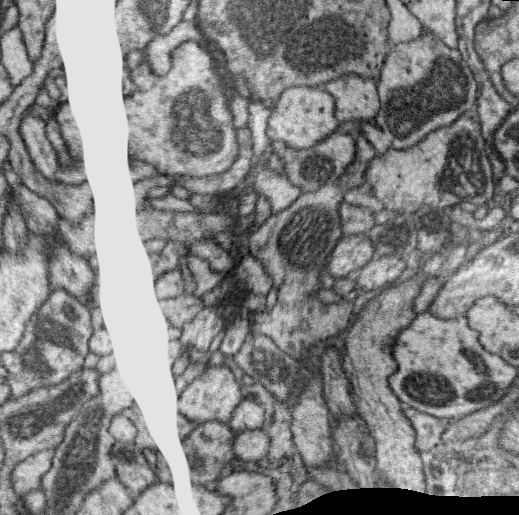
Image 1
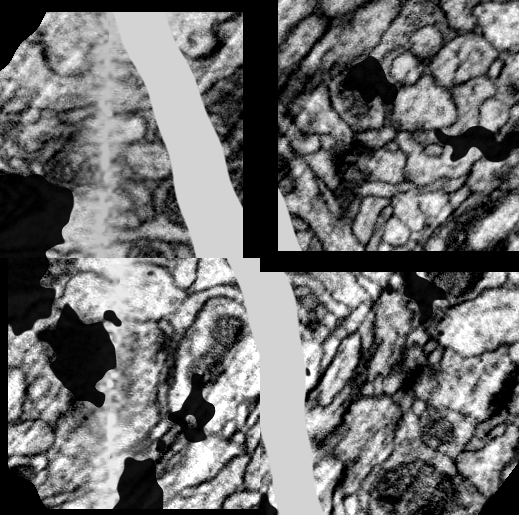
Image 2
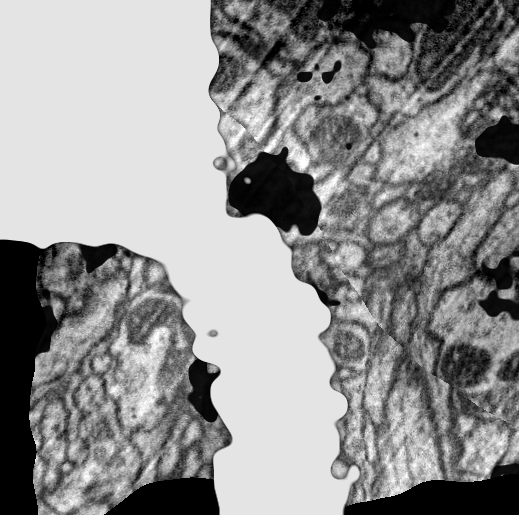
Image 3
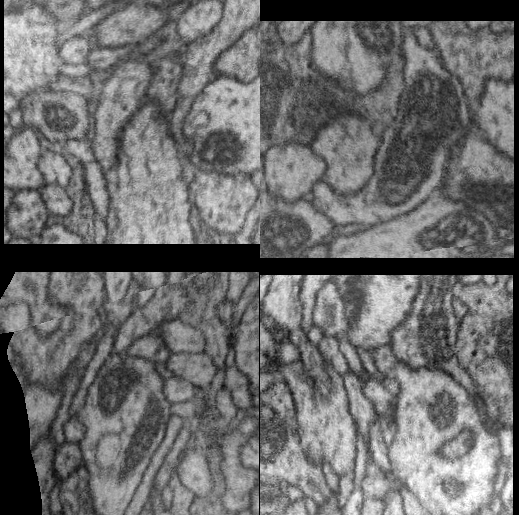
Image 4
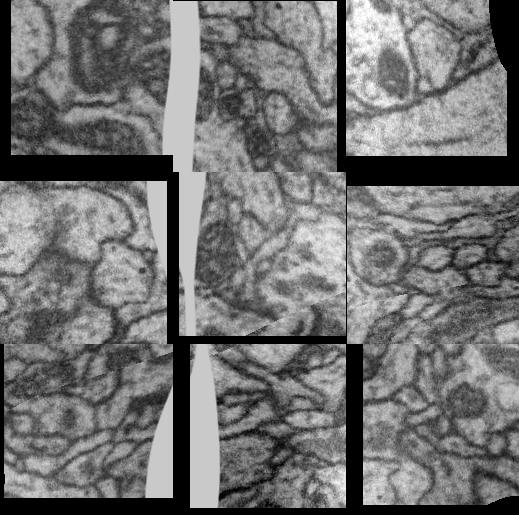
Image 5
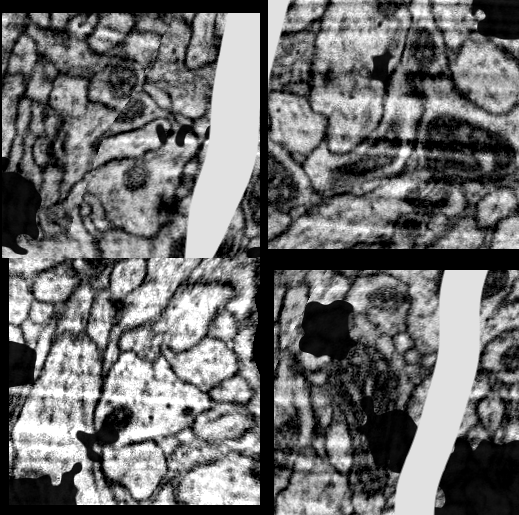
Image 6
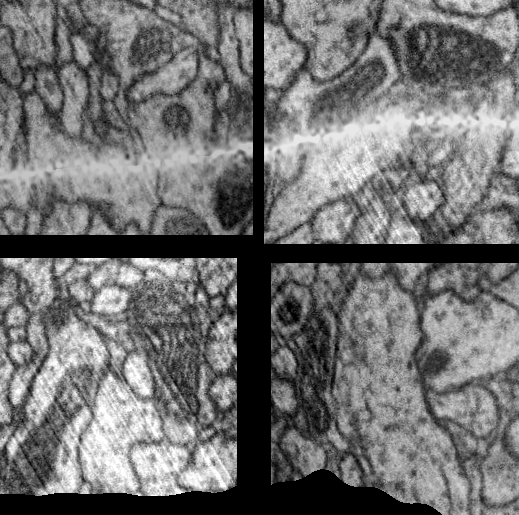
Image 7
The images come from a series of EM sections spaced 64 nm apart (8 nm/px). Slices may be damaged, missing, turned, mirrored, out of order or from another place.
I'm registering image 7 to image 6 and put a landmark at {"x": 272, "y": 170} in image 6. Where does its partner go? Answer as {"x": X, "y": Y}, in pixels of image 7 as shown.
{"x": 247, "y": 109}

